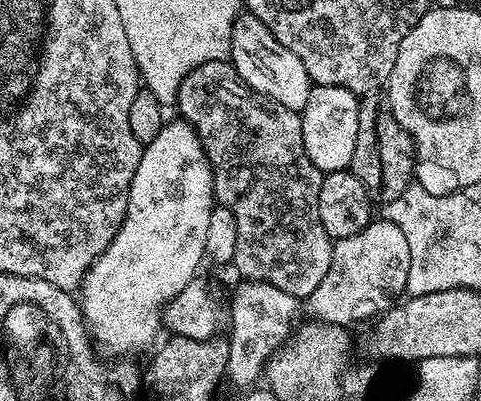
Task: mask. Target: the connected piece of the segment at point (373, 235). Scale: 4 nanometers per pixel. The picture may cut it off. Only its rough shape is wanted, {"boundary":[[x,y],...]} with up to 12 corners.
{"boundary":[[372,219],[332,243],[308,317],[352,326],[407,292],[408,239]]}

